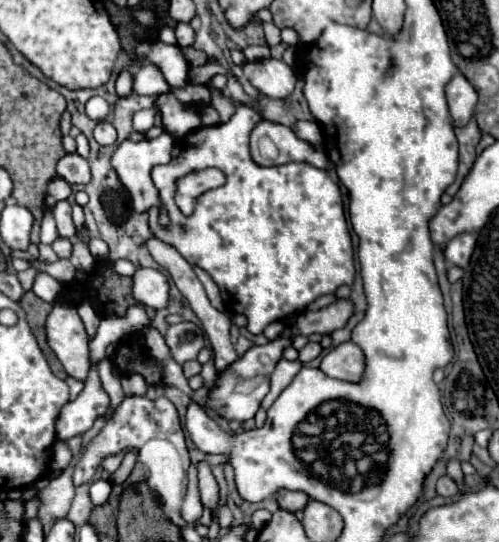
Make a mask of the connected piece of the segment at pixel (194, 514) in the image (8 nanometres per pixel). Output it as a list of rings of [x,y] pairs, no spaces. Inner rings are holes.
[[[193,465],[189,469],[189,489],[181,507],[181,515],[189,525],[197,525],[203,515],[203,505],[199,501],[199,489],[197,489],[197,469]]]

